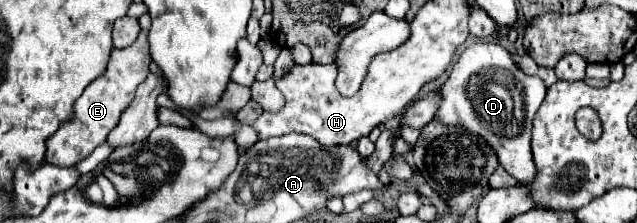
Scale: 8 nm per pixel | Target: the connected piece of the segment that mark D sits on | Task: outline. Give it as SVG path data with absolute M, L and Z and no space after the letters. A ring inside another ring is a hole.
M477 42L465 48L449 78L439 86L439 98L441 104L435 120L445 126L463 126L471 134L481 136L495 150L499 164L521 184L535 178L531 130L533 118L545 98L545 84L539 76L525 74L505 46Z

